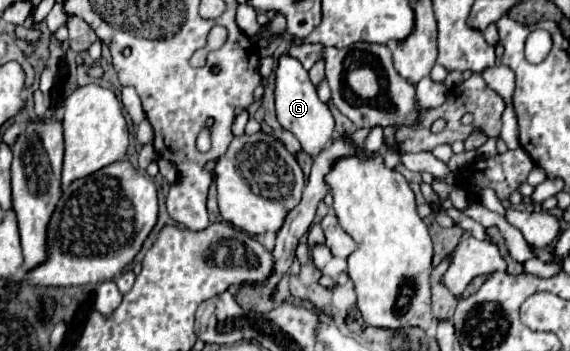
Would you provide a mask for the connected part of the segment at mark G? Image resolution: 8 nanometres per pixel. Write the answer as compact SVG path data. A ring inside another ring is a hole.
M288 54L280 56L278 60L274 96L276 96L276 114L278 114L278 122L282 124L282 128L290 130L298 138L304 154L318 156L328 146L328 142L334 138L334 118L328 106L320 102L316 88L312 86L308 78L308 72L300 66L300 62L296 62L296 58Z

